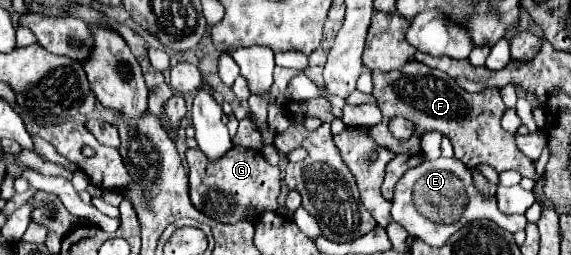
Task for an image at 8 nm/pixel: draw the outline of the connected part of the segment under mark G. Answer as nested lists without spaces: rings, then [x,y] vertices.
[[[232,147],[224,157],[208,161],[200,149],[188,149],[186,161],[190,167],[190,199],[204,215],[220,223],[238,223],[240,219],[246,219],[250,209],[258,213],[278,209],[280,169],[270,165],[260,151],[248,147]]]

